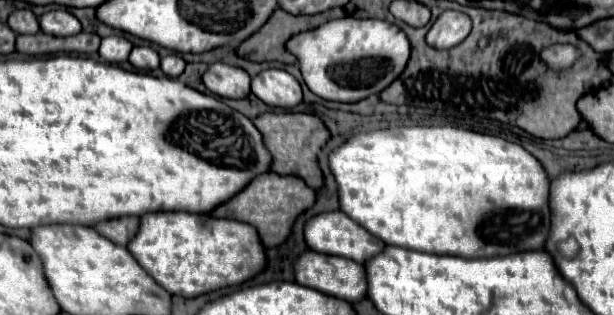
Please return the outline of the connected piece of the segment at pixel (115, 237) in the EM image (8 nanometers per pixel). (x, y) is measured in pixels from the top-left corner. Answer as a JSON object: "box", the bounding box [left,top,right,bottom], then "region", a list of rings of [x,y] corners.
{"box":[94,216,140,246],"region":[[[124,216],[124,218],[114,218],[114,220],[106,220],[94,226],[94,230],[106,238],[110,238],[112,242],[120,244],[120,246],[128,246],[128,242],[136,236],[140,226],[140,218],[136,216]]]}

